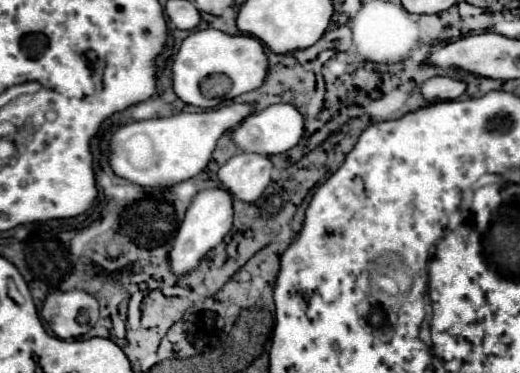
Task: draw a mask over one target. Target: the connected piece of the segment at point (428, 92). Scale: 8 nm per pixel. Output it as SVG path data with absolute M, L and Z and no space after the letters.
M435 76L423 82L419 92L427 102L447 102L447 100L457 100L465 92L465 84L449 76Z

